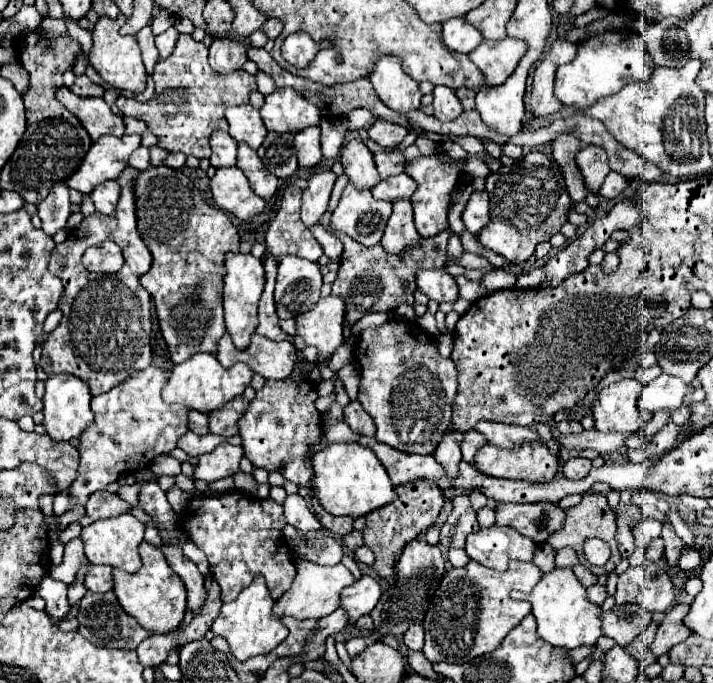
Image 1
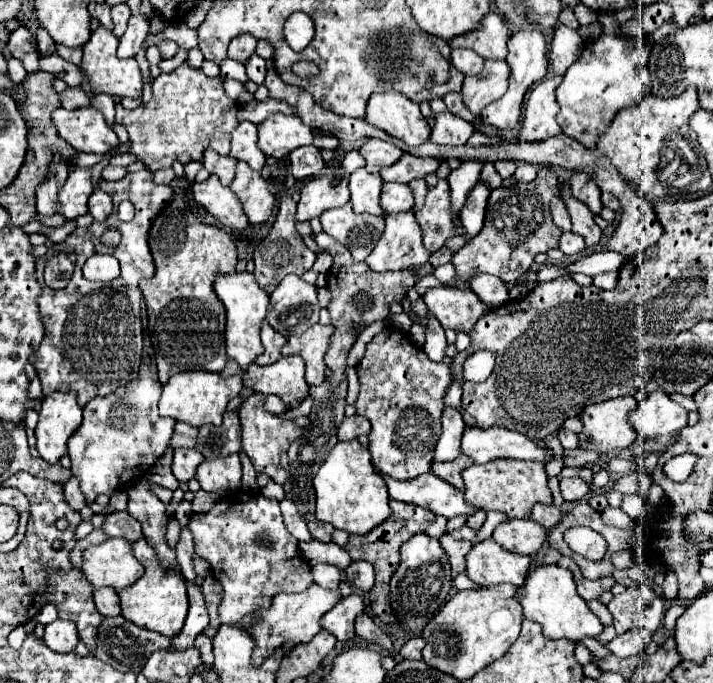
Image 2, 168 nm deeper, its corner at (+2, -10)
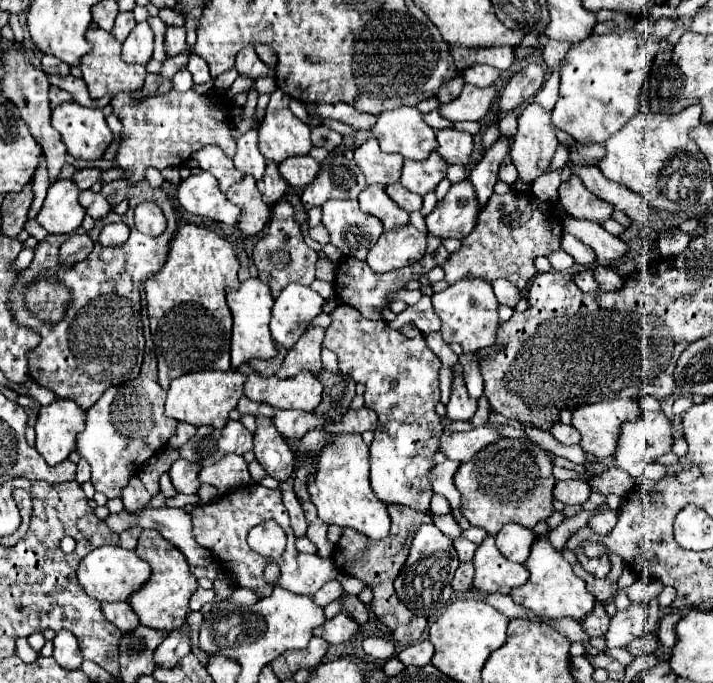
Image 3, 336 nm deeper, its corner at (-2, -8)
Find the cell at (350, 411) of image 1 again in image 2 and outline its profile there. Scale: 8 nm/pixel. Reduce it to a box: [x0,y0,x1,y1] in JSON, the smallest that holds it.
[338,415,370,441]

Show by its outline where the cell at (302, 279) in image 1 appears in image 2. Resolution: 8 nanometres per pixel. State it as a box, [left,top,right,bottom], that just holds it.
[266,275,318,337]

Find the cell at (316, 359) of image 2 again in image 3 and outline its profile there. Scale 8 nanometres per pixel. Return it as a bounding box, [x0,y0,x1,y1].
[276,327,324,377]

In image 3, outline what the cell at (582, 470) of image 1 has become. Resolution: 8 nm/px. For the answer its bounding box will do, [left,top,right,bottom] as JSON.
[554,479,590,505]

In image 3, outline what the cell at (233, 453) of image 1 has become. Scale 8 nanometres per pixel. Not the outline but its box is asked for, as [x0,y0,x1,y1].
[200,455,250,493]

